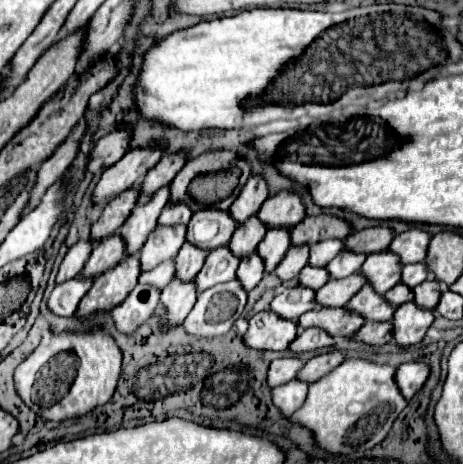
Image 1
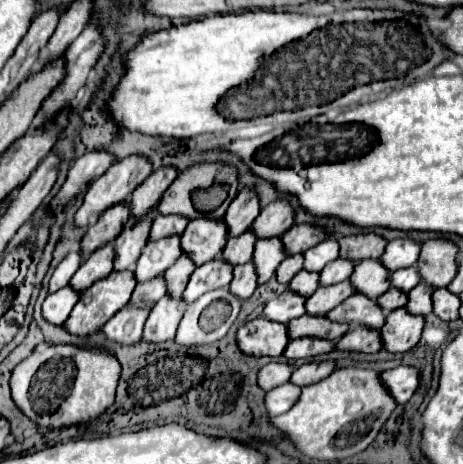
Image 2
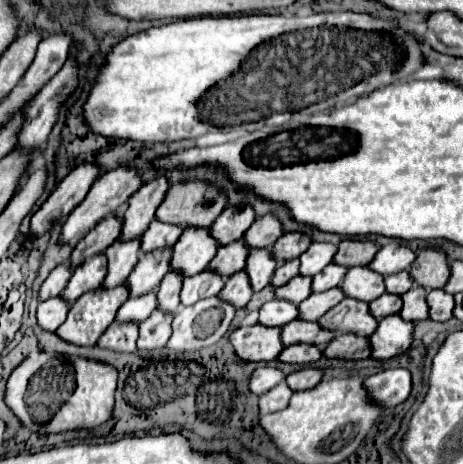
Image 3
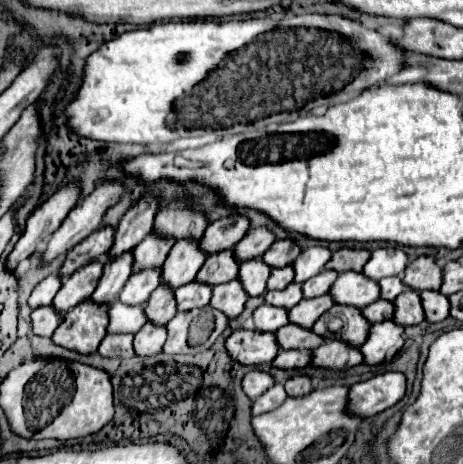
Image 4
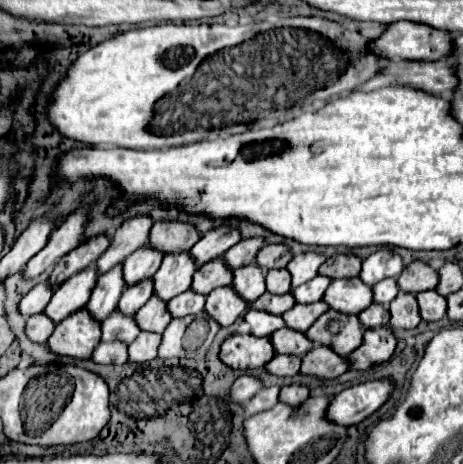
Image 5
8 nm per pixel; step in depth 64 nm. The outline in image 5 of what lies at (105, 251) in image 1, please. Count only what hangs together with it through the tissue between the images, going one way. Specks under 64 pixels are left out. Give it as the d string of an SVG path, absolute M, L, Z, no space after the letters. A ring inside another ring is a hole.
M90 266L82 272L78 272L76 276L68 278L64 284L60 284L54 290L54 296L52 296L52 300L50 300L50 304L46 306L44 312L54 322L62 322L72 312L84 308L90 300L92 288L96 286L96 278L98 278L96 266Z

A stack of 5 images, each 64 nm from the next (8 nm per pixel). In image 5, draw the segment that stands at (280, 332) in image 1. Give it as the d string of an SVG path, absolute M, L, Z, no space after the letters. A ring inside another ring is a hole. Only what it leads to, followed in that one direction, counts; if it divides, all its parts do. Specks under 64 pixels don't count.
M232 334L224 340L220 358L224 364L240 370L260 368L274 358L274 348L268 336L254 336L254 334Z

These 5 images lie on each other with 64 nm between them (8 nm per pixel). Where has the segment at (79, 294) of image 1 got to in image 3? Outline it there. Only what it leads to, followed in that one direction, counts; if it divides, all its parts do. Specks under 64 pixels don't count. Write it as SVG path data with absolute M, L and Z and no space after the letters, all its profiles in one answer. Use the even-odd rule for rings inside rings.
M62 294L54 296L54 298L48 298L48 300L40 302L40 306L38 306L38 314L36 314L38 324L44 330L54 332L66 320L68 312L70 312L70 304L68 304L68 300L62 298Z

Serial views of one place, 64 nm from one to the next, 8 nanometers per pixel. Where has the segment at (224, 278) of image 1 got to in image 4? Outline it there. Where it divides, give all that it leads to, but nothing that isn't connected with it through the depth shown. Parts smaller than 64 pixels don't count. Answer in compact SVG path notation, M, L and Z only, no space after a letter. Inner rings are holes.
M192 280L176 290L178 310L192 310L204 306L210 302L210 298L212 298L212 286L198 280Z

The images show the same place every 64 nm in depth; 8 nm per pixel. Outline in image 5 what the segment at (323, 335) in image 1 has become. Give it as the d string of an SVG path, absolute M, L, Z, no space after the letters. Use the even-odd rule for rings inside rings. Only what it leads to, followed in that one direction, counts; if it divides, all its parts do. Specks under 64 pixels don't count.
M276 354L268 364L266 370L276 376L294 376L300 370L302 358L300 356L288 356L288 354Z

